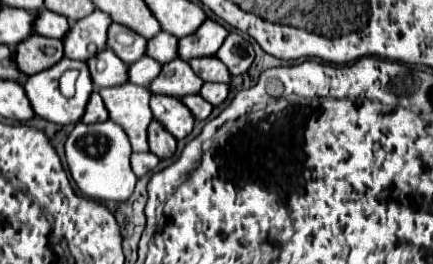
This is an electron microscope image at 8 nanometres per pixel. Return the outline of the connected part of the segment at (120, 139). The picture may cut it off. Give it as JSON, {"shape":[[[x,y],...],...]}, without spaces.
{"shape":[[[112,120],[100,124],[78,122],[66,140],[66,162],[78,188],[94,200],[128,200],[134,192],[136,176],[130,168],[130,142],[124,130]]]}

